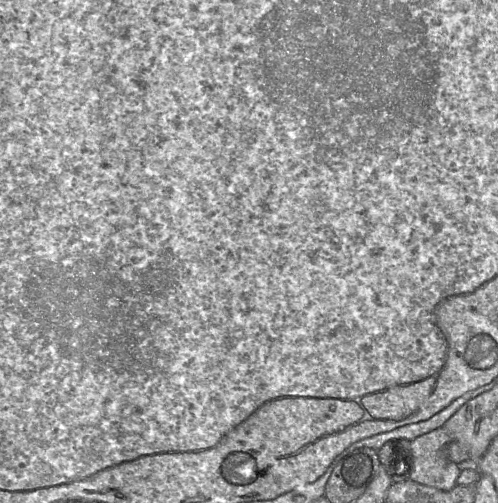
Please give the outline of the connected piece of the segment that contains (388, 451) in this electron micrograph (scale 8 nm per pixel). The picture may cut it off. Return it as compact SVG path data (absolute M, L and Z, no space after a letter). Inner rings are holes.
M407 439L392 440L377 450L381 464L389 467L388 474L396 481L409 479L410 442Z

